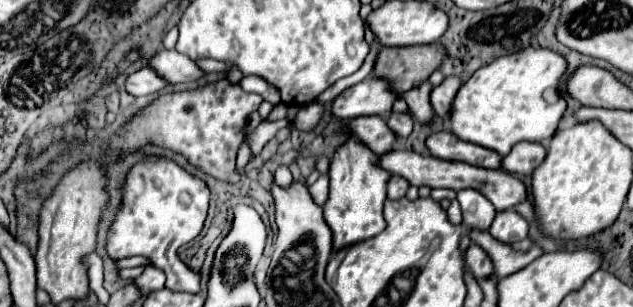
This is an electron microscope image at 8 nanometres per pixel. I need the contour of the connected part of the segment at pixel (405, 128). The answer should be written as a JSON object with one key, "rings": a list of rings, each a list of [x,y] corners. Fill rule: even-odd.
{"rings":[[[391,112],[387,124],[389,128],[393,128],[393,132],[397,132],[399,138],[407,138],[413,130],[413,118],[407,112]]]}

